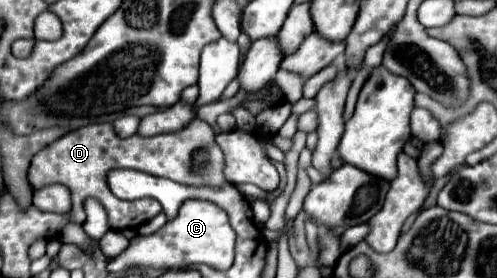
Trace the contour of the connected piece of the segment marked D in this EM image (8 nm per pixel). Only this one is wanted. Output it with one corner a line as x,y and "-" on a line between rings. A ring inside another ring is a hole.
198,117
192,119
180,131
160,133
154,137
132,135
128,139
120,139
114,133
112,123
98,123
98,125
88,125
88,127
70,131
38,151
38,155
30,163
28,181
32,183
34,189
52,185
52,183
66,185
72,191
72,207
74,207
72,219
80,225
86,219
86,211
84,211
86,199
96,199
104,205
108,213
110,229
116,229
116,231
126,227
140,227
142,223
146,223
148,219
160,213
160,203
150,197
136,199
136,201
118,199
108,187
108,173
112,169
136,169
154,177
164,177
164,179
172,179
186,185
214,185
216,187
226,181
222,175
222,151
216,143
216,135
212,127
-
198,151
204,151
208,155
206,163
200,167
194,165
194,157

